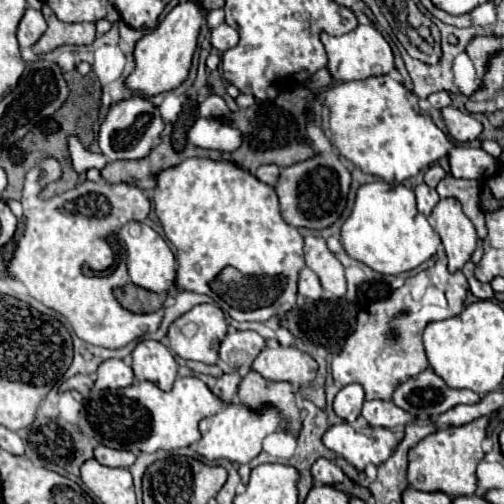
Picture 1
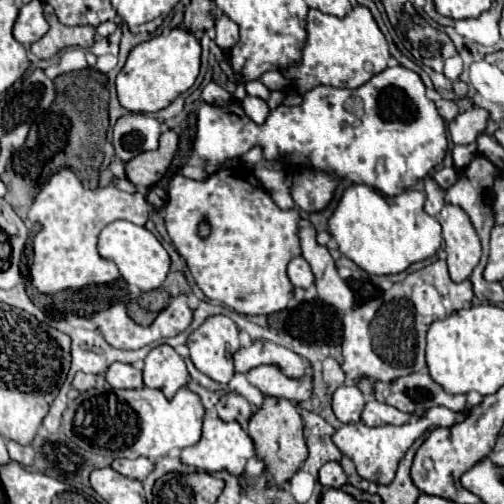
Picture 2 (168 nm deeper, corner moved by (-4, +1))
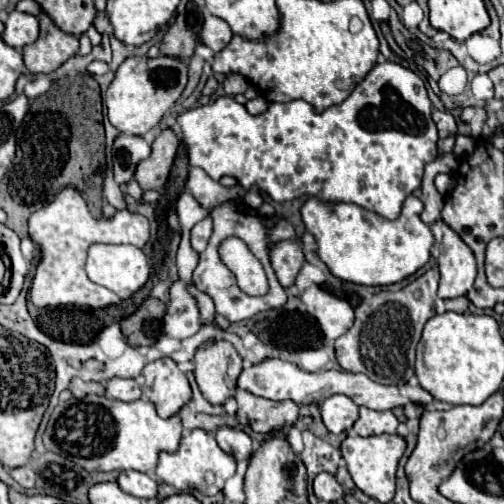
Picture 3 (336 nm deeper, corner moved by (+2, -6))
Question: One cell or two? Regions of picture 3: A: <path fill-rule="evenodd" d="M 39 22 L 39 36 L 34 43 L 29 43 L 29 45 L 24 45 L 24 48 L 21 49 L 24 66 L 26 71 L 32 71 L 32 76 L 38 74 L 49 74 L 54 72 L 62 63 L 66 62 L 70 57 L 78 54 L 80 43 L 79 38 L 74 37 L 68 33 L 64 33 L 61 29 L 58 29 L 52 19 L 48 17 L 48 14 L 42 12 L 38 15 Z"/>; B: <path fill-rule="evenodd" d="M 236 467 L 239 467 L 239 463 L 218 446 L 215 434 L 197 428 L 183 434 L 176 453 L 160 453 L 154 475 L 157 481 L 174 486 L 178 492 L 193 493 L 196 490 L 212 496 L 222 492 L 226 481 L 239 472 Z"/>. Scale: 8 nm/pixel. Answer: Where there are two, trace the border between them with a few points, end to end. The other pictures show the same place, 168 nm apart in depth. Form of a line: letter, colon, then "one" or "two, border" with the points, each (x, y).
A: one
B: one

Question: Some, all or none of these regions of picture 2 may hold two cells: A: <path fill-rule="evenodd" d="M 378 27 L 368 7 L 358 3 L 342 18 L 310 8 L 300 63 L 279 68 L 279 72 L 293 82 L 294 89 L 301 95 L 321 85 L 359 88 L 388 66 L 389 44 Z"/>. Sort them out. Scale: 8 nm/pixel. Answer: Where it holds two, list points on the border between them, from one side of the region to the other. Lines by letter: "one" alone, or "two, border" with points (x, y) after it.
A: one

